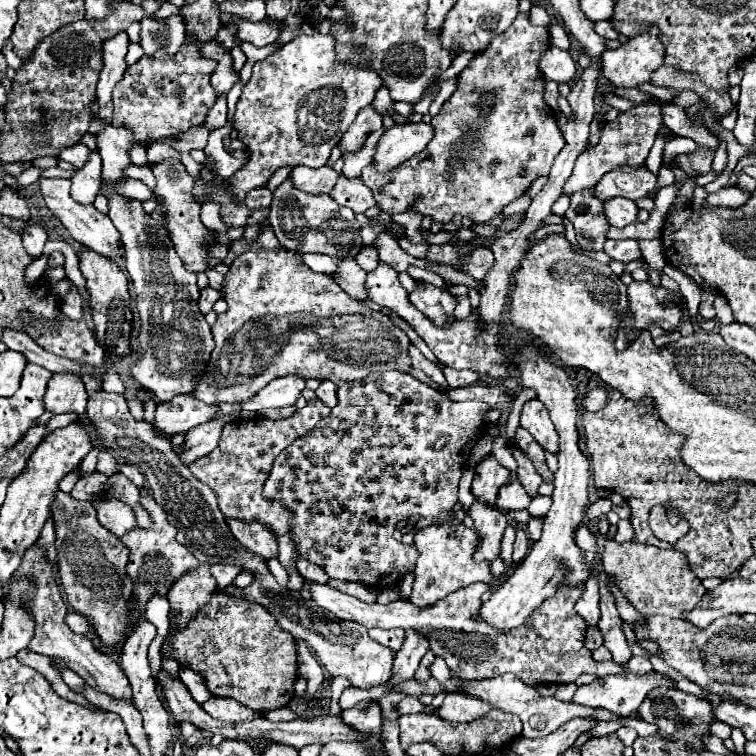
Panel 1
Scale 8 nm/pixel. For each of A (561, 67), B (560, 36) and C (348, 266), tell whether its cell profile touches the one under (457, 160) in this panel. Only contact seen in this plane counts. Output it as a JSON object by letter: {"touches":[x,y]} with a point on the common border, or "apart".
{"A":{"touches":[539,65]},"B":{"touches":[549,34]},"C":"apart"}

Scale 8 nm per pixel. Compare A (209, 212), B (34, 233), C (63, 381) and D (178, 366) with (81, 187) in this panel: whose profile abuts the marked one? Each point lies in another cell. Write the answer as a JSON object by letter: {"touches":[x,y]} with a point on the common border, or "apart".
{"A":"apart","B":"apart","C":"apart","D":{"touches":[100,170]}}

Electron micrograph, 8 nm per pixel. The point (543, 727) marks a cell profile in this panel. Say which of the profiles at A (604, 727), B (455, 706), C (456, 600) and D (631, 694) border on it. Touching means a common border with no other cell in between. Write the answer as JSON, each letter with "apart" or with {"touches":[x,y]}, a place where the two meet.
{"A":{"touches":[610,720]},"B":{"touches":[474,697]},"C":{"touches":[496,677]},"D":{"touches":[601,708]}}

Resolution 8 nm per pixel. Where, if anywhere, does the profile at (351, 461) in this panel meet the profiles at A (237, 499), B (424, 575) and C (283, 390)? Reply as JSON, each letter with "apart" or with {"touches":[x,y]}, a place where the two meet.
{"A":{"touches":[273,463]},"B":{"touches":[417,557]},"C":"apart"}

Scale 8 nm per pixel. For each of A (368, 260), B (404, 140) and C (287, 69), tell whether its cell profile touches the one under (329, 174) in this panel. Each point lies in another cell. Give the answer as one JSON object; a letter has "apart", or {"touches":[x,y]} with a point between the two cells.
{"A":"apart","B":"apart","C":{"touches":[309,166]}}

